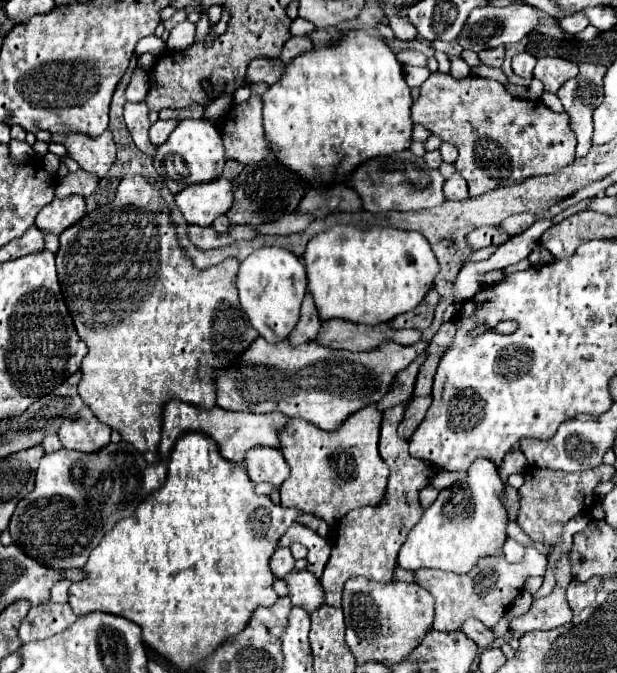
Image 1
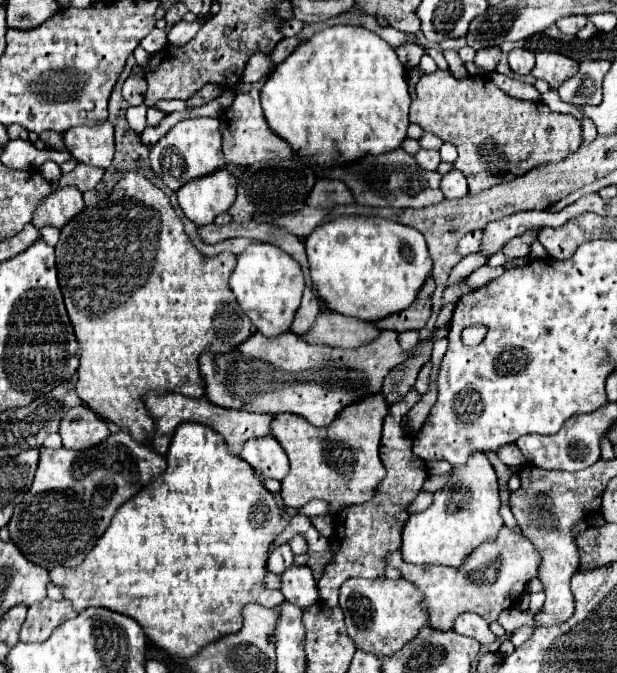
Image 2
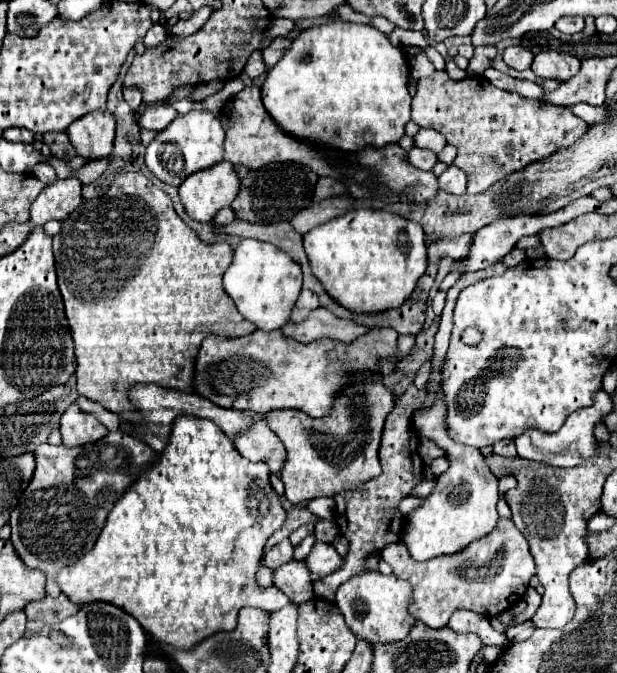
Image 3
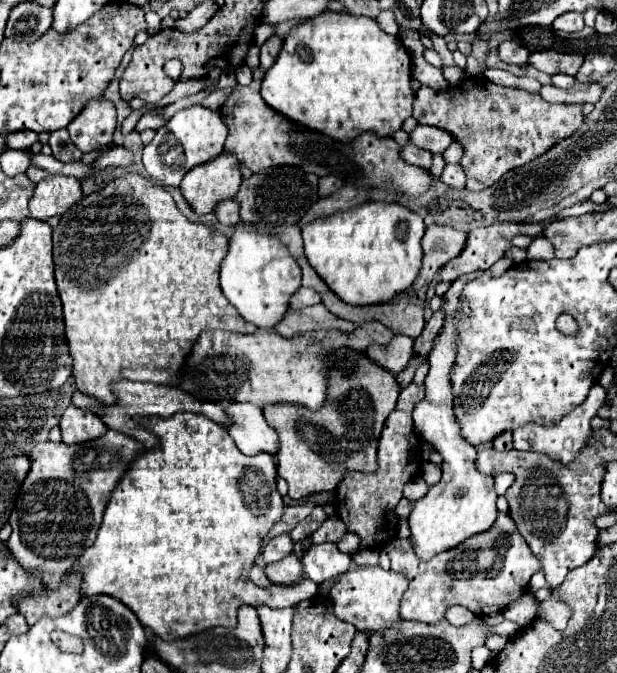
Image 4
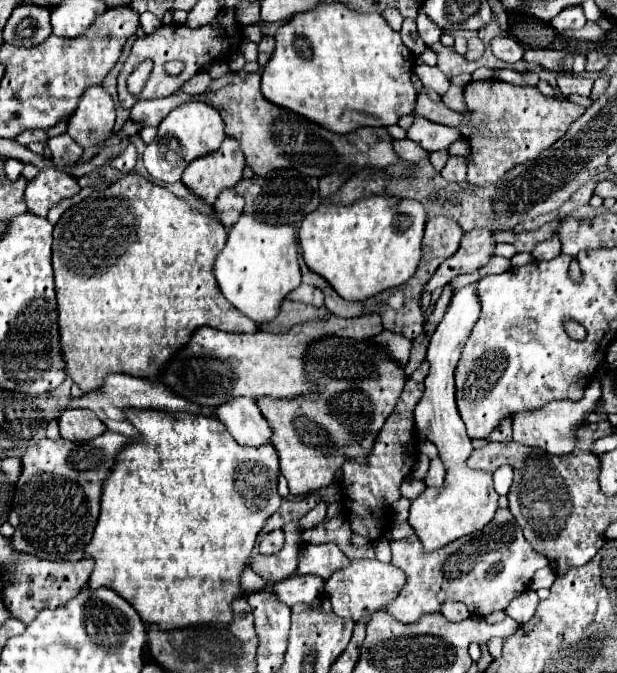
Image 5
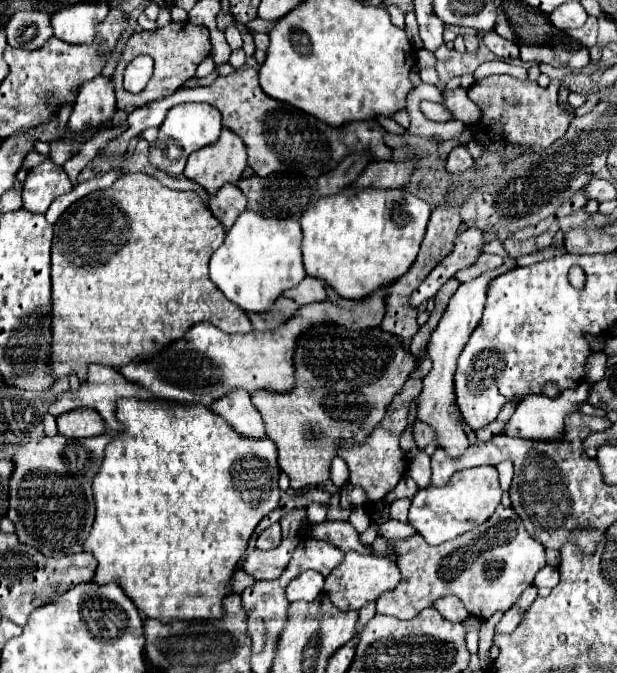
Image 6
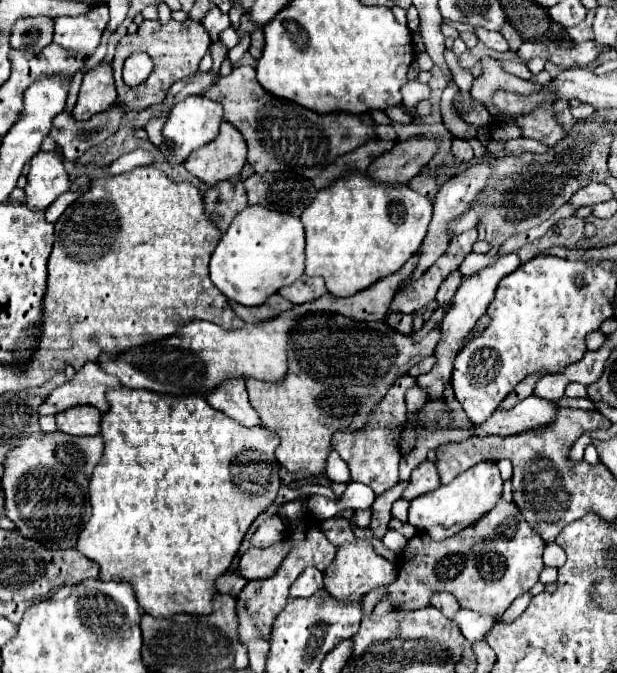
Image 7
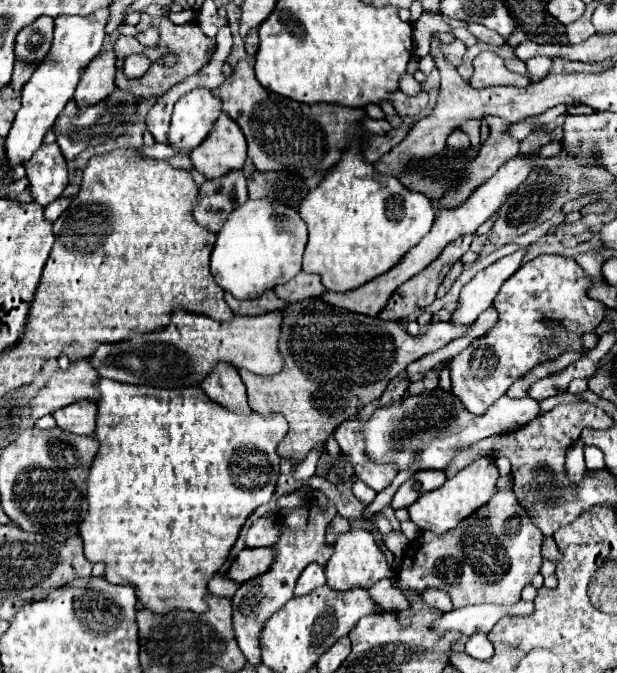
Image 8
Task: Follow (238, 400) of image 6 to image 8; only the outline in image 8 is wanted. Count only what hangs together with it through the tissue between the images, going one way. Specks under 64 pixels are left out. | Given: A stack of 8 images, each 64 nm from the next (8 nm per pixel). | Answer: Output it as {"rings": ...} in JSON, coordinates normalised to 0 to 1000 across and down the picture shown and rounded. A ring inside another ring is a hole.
{"rings":[[[353,541],[350,553],[344,553],[344,559],[337,559],[337,565],[331,565],[327,579],[334,582],[334,588],[376,609],[386,615],[405,615],[405,603],[402,603],[402,591],[399,591],[399,574],[389,565],[386,553],[379,547],[370,547],[366,541]]]}

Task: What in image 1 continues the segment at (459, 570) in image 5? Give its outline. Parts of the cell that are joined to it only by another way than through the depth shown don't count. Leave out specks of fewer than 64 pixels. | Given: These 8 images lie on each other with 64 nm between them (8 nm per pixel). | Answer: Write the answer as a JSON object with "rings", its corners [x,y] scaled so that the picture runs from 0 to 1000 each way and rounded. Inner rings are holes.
{"rings":[[[853,811],[853,826],[843,838],[823,838],[817,826],[797,826],[791,832],[778,832],[778,838],[765,850],[749,856],[716,847],[684,847],[671,850],[671,856],[674,865],[707,889],[703,936],[733,939],[746,936],[746,930],[762,915],[775,918],[784,930],[801,933],[807,921],[817,915],[827,895],[843,883],[849,862],[856,856],[882,856],[882,850],[885,850],[885,826],[875,823],[865,811]]]}

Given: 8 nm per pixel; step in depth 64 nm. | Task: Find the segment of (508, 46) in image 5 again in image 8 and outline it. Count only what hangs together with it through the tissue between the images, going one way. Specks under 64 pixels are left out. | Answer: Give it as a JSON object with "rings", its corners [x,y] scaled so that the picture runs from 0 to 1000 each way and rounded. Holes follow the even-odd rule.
{"rings":[[[759,36],[759,45],[762,45],[775,59],[781,59],[781,62],[788,62],[788,65],[801,65],[801,68],[820,65],[820,59],[817,59],[810,51],[804,51],[804,48],[784,42],[781,36]]]}

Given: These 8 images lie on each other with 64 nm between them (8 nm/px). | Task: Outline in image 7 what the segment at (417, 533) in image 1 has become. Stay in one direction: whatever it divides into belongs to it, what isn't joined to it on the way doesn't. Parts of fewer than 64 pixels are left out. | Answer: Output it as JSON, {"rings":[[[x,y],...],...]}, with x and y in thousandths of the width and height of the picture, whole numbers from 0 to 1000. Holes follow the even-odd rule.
{"rings":[[[817,377],[817,380],[807,383],[807,389],[804,389],[801,395],[791,395],[791,398],[778,401],[775,407],[755,413],[755,416],[746,422],[742,434],[739,434],[736,443],[733,443],[729,461],[723,464],[720,475],[716,475],[713,484],[710,484],[710,487],[713,487],[713,508],[710,508],[710,514],[707,514],[707,520],[703,520],[707,541],[703,541],[703,547],[700,547],[694,556],[674,562],[677,571],[681,571],[684,577],[690,577],[694,594],[707,594],[710,588],[720,591],[720,577],[729,571],[729,559],[733,559],[733,550],[736,550],[736,532],[739,532],[739,526],[749,520],[749,511],[752,511],[752,505],[759,502],[762,490],[771,484],[775,473],[788,464],[788,458],[791,458],[791,452],[794,452],[794,446],[797,446],[797,437],[804,434],[807,419],[810,419],[817,410],[823,410],[827,404],[833,404],[840,395],[843,395],[843,383],[840,383],[836,377]],[[778,686],[762,698],[742,704],[729,719],[713,722],[668,743],[661,758],[661,776],[681,790],[694,793],[700,802],[723,802],[746,788],[771,779],[784,764],[791,764],[814,737],[814,710],[801,686]]]}

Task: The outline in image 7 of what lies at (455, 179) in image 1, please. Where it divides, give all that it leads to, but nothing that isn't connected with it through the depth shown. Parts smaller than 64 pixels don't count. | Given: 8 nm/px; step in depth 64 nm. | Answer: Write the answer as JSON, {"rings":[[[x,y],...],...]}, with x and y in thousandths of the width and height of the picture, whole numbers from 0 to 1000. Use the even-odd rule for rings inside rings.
{"rings":[[[733,205],[733,229],[736,229],[736,238],[746,244],[755,244],[765,238],[762,214],[755,208],[746,208],[746,205]]]}

